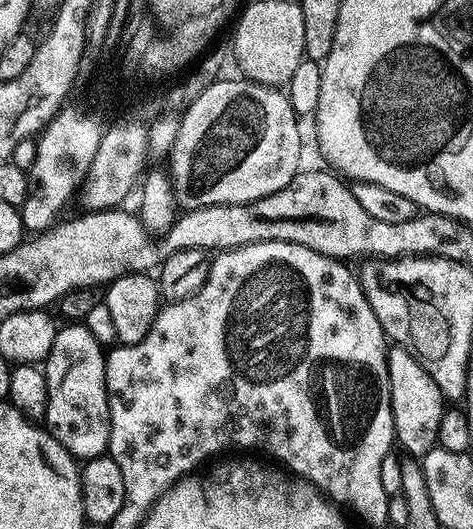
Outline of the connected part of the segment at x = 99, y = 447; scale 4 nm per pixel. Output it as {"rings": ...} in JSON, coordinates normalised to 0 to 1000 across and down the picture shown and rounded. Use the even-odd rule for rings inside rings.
{"rings":[[[135,616],[121,624],[89,694],[101,730],[101,771],[91,798],[97,813],[146,856],[163,870],[184,871],[228,853],[228,828],[237,817],[237,777],[228,771],[224,664],[186,628],[184,616]]]}

